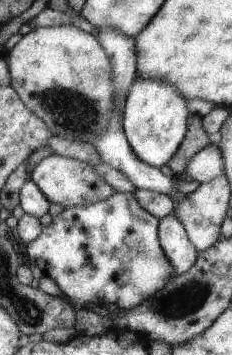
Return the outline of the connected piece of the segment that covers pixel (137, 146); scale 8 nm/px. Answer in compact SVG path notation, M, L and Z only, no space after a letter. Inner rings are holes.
M136 75L126 98L122 125L134 155L140 161L160 169L180 150L188 132L188 119L191 117L187 103L170 84L142 79Z

